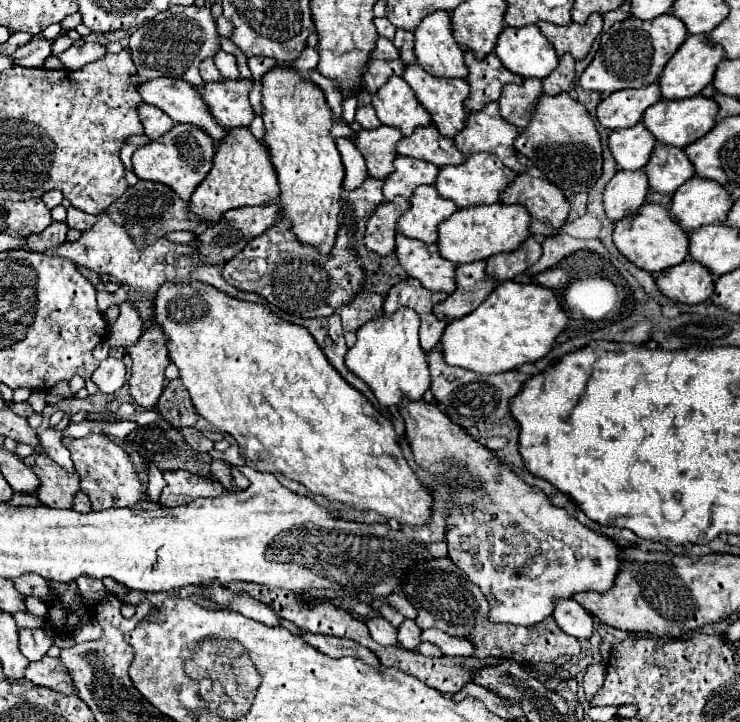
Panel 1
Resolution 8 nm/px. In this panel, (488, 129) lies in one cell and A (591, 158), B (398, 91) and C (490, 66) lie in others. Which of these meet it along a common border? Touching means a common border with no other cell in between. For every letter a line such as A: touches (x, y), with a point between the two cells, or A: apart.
A: touches (515, 140)
B: apart
C: touches (483, 106)

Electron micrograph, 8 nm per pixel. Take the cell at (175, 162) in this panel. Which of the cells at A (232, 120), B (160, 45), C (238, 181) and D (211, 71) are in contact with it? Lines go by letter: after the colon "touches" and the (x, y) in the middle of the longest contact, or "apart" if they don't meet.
A: apart
B: apart
C: touches (205, 176)
D: apart

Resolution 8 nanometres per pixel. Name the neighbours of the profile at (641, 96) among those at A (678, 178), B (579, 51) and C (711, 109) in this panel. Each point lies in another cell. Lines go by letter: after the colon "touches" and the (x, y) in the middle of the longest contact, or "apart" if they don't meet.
A: apart
B: apart
C: touches (648, 107)

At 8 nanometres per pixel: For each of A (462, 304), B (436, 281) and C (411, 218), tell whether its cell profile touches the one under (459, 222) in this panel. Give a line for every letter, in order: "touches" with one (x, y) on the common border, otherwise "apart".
A: touches (470, 262)
B: touches (444, 257)
C: touches (443, 221)

